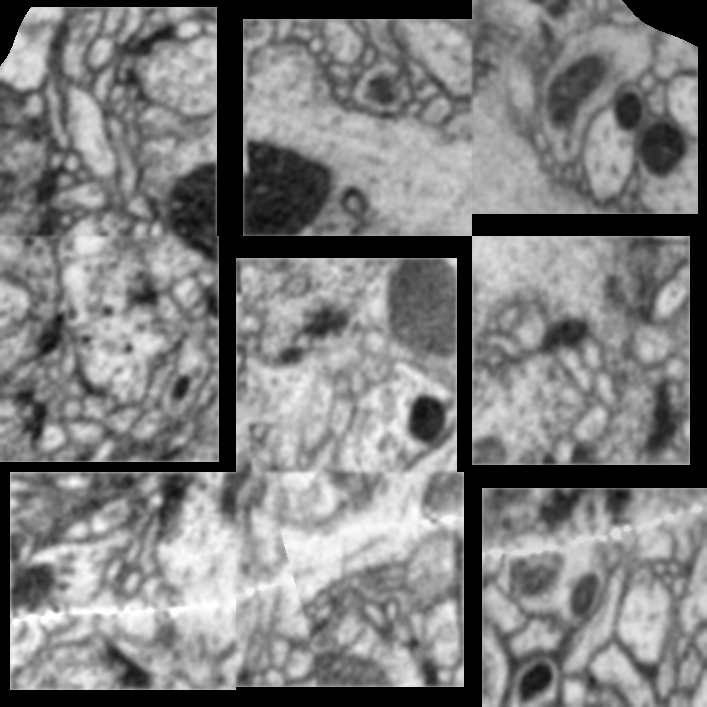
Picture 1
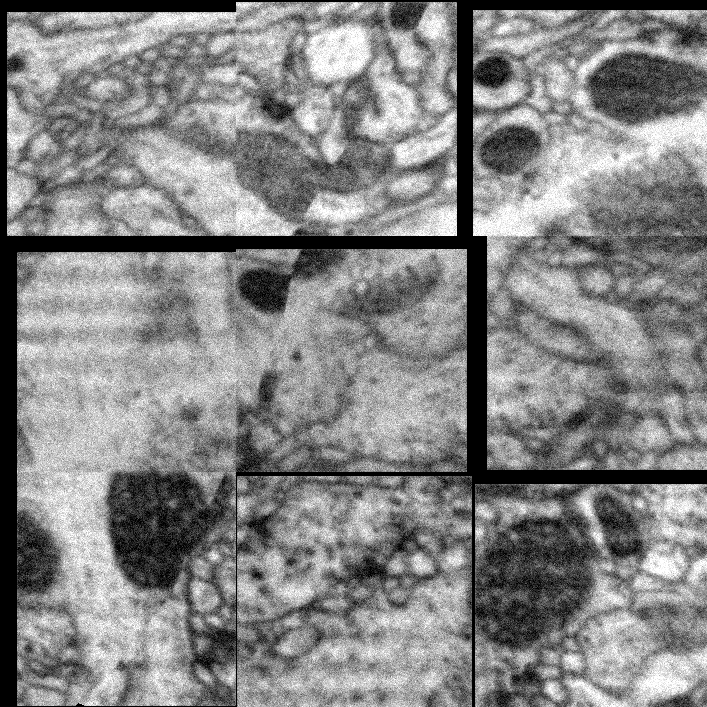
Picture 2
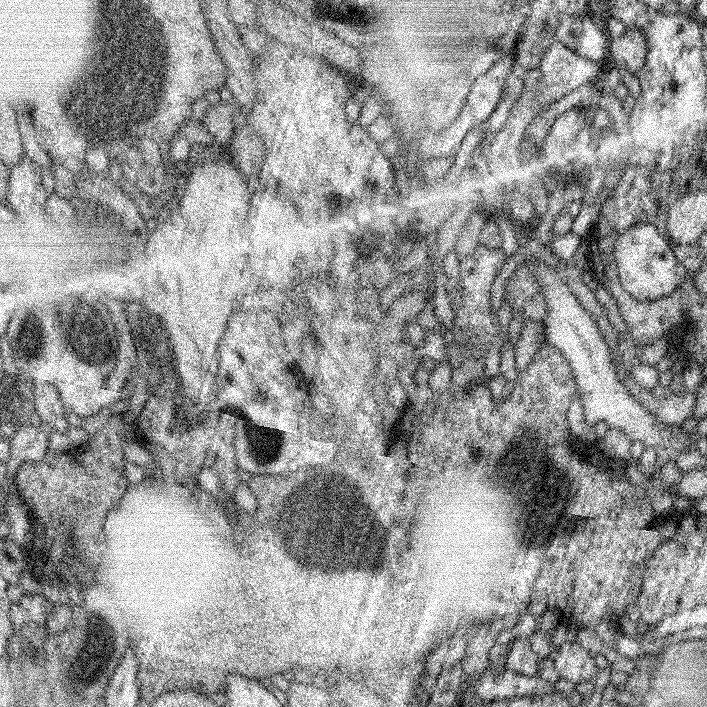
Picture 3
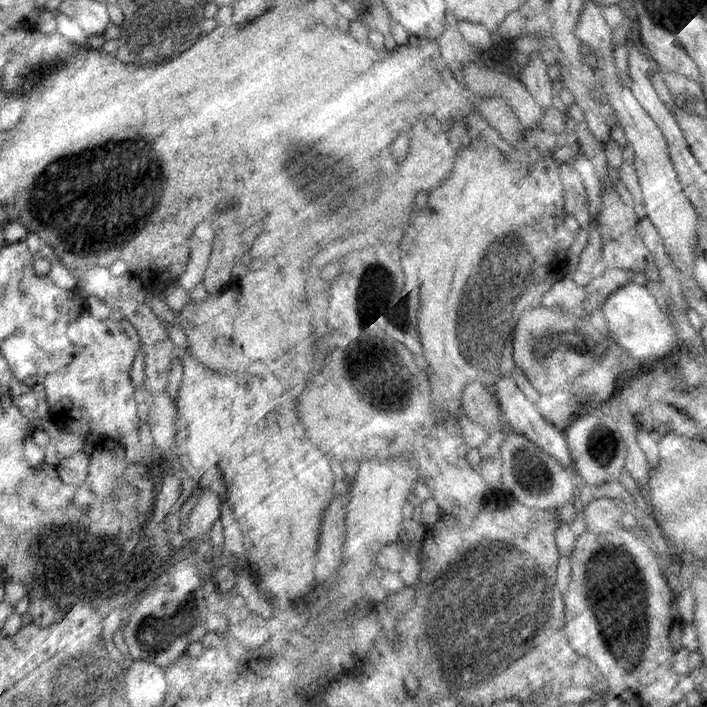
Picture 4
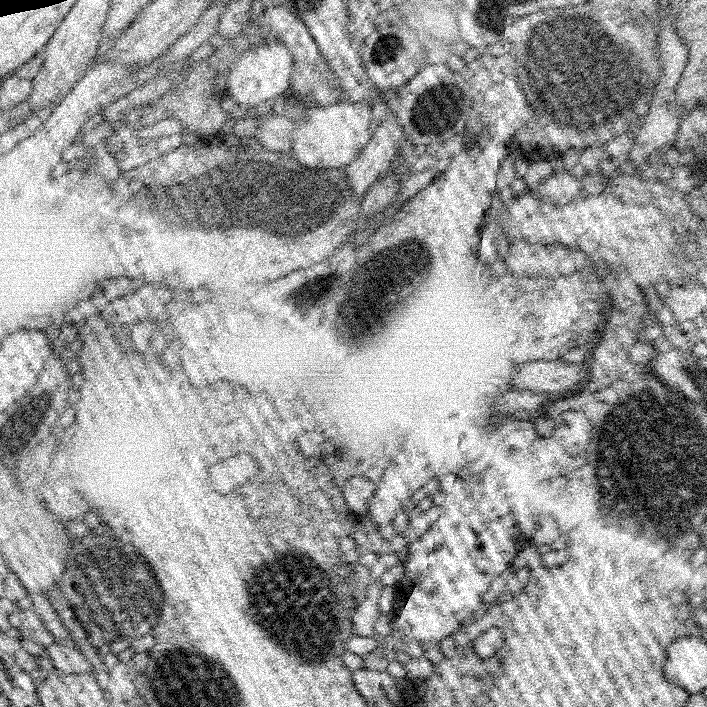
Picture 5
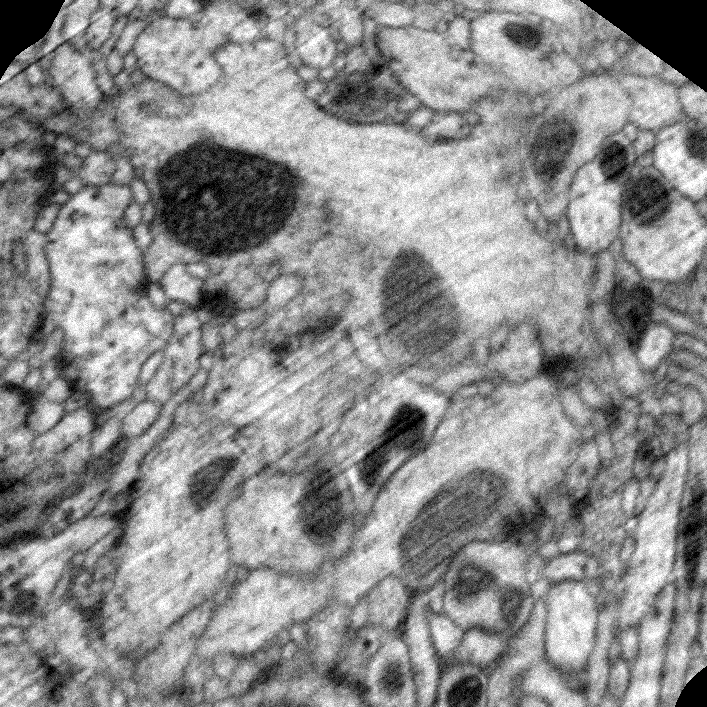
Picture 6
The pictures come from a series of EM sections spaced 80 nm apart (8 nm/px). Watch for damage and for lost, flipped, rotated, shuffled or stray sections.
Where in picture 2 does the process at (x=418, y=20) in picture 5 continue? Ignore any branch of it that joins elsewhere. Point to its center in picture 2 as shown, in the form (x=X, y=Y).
(x=557, y=79)

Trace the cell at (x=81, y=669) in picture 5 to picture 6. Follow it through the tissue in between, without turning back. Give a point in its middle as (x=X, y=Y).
(x=384, y=12)

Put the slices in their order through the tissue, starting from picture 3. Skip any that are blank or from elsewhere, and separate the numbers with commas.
3, 1, 6, 4, 2, 5

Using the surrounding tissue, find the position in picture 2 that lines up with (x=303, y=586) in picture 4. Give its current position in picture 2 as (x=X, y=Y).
(x=614, y=373)

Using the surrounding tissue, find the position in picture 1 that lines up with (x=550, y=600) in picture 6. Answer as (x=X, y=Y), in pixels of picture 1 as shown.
(x=618, y=581)

